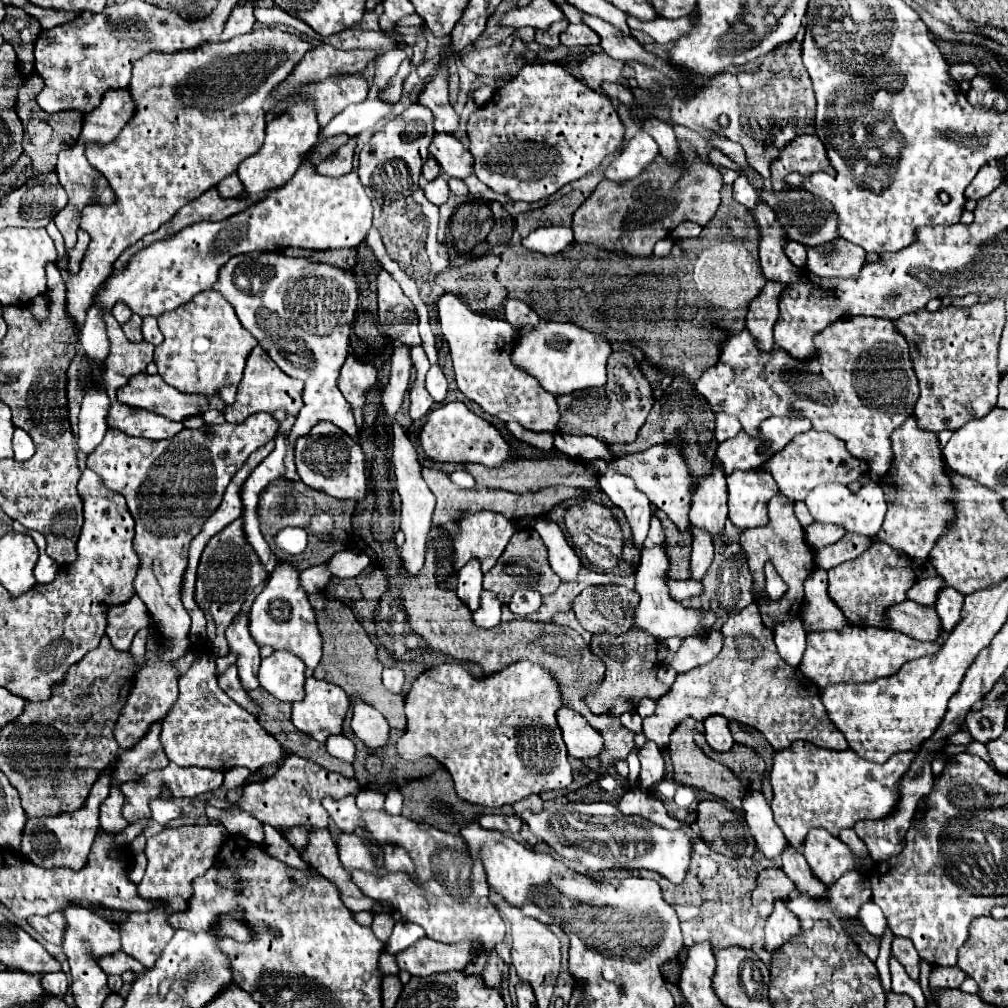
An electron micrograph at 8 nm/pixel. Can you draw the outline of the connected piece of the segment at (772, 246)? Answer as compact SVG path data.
M759 203L753 211L755 221L761 225L761 243L759 243L759 257L761 257L761 269L765 279L779 281L779 283L795 283L801 275L801 269L795 267L783 253L783 247L787 245L787 237L779 221L775 219L775 213L765 203Z

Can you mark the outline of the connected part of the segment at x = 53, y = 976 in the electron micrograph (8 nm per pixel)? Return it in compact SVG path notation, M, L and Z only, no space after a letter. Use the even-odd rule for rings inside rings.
M63 971L59 973L45 973L43 975L43 989L53 997L65 997L67 993L67 977Z

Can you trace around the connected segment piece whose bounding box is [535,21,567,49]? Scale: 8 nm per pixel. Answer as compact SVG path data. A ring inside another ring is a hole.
M557 21L557 23L553 23L549 29L545 29L545 31L537 31L535 33L535 41L539 43L539 45L543 45L543 47L559 47L559 35L563 33L567 29L567 21Z

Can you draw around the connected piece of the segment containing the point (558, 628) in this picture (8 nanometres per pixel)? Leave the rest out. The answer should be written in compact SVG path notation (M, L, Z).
M429 543L427 547L427 559L425 559L425 567L421 569L421 575L409 577L407 571L401 567L401 571L405 573L403 605L409 615L409 625L417 635L421 635L435 651L447 653L461 661L479 663L485 669L485 675L501 671L509 663L523 661L523 659L543 665L559 681L563 691L563 703L579 711L589 721L589 725L603 735L605 749L599 755L599 759L605 765L611 765L619 759L627 759L627 755L633 751L633 731L623 727L619 719L611 715L591 715L591 711L585 707L583 693L595 689L603 679L605 671L603 671L603 661L591 653L589 645L583 641L583 637L577 631L563 625L555 625L555 623L533 623L525 619L511 621L507 625L497 625L493 629L481 629L473 623L471 611L455 593L443 591L437 587L435 569L437 569L437 563L435 563L433 543Z

